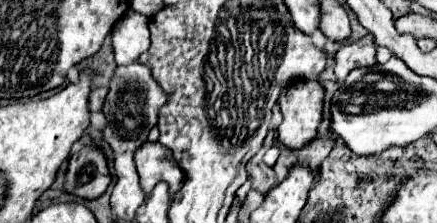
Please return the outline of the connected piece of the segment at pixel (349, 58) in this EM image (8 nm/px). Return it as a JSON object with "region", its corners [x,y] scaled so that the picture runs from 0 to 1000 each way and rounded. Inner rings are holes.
{"region":[[[831,161],[826,179],[785,197],[767,242],[767,332],[776,359],[785,359],[812,305],[858,287],[858,197],[849,188],[849,161]]]}

